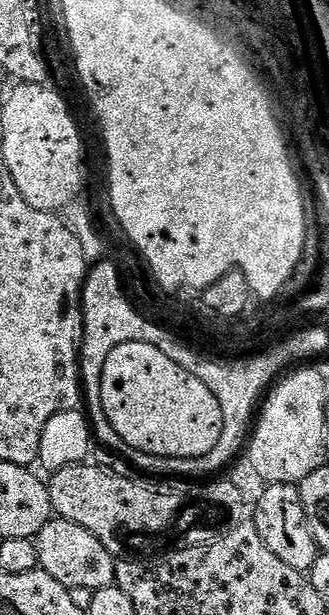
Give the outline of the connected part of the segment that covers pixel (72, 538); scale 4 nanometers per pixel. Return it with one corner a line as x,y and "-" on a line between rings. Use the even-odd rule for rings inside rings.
53,518
39,532
35,545
39,551
39,568
48,572
61,586
72,590
84,588
87,594
94,594
101,588
115,584
116,557
89,530
62,518

